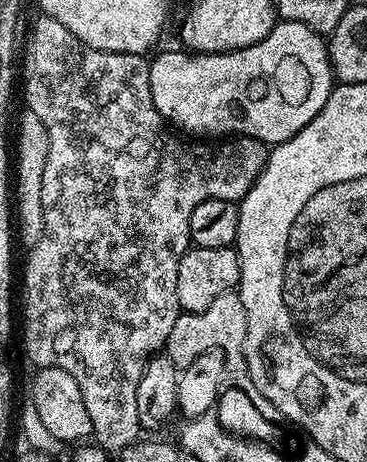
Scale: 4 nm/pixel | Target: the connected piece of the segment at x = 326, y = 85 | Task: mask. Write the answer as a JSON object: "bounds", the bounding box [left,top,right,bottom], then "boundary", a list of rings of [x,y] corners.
{"bounds":[148,20,336,146],"boundary":[[[282,20],[275,23],[263,40],[240,50],[193,54],[181,51],[159,51],[159,56],[149,61],[148,82],[152,102],[167,125],[183,128],[178,129],[183,133],[195,132],[198,138],[226,138],[237,133],[238,136],[253,136],[267,146],[283,144],[297,129],[308,126],[308,122],[316,118],[324,102],[328,102],[330,91],[336,87],[330,50],[323,33],[314,32],[300,22]]]}

